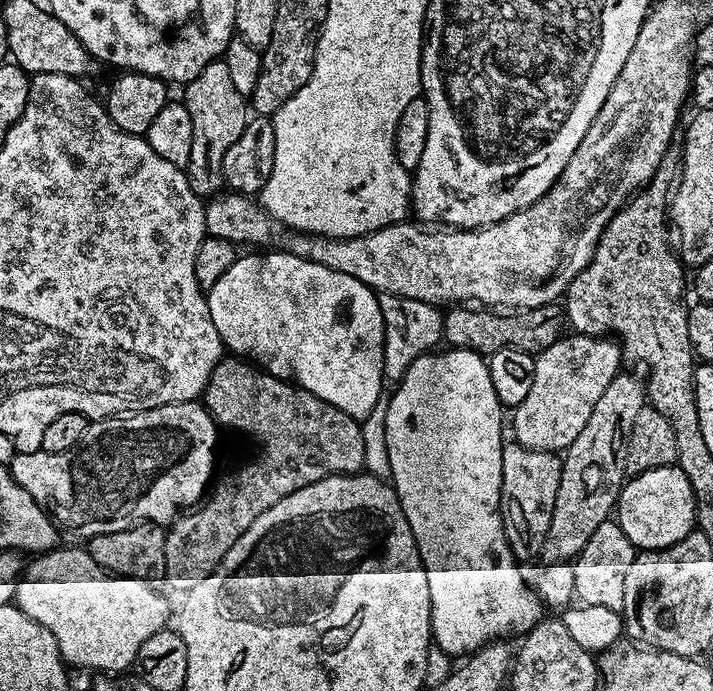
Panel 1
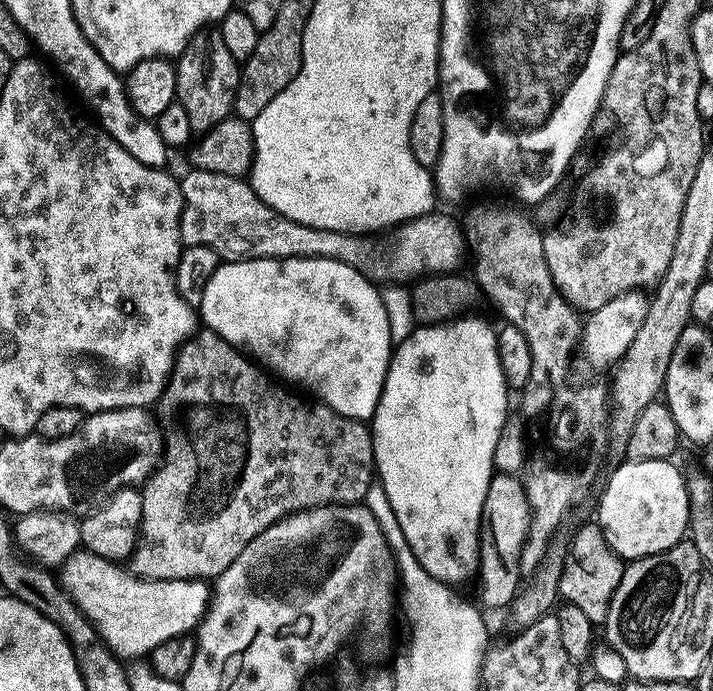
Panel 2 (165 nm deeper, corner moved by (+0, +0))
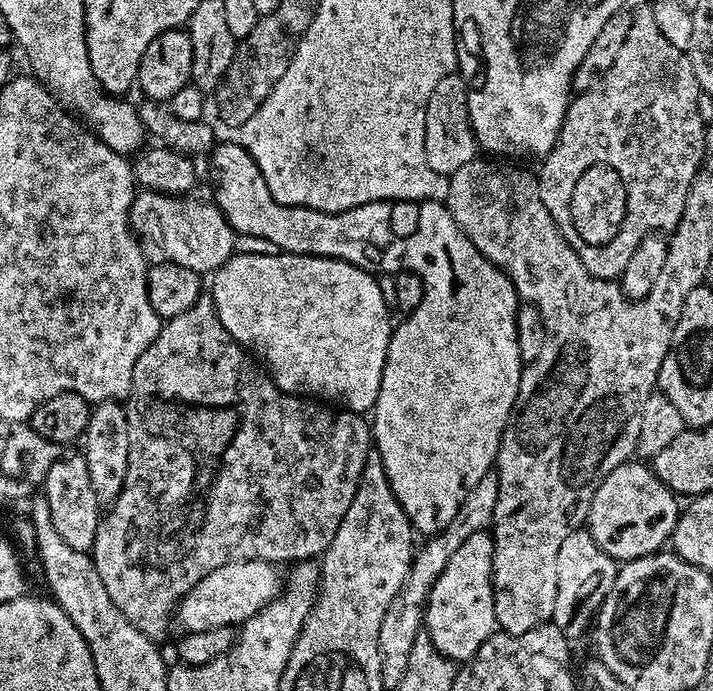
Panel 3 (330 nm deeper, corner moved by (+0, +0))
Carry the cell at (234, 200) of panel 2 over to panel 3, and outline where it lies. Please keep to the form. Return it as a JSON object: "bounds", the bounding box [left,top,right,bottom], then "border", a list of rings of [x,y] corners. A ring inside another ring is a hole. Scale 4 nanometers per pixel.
{"bounds":[130,191,238,274],"border":[[[137,191],[130,223],[145,256],[152,264],[177,264],[201,274],[212,274],[232,259],[238,233],[216,203],[192,195],[196,194]]]}

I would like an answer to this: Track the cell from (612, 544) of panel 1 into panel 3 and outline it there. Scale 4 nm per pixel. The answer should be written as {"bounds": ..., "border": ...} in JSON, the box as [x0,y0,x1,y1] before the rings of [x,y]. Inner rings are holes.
{"bounds":[551,527,618,638],"border":[[[587,527],[574,530],[570,538],[562,541],[562,547],[558,550],[558,598],[554,598],[554,610],[552,611],[551,623],[558,626],[564,635],[569,638],[580,636],[584,631],[589,631],[590,625],[596,619],[596,613],[599,612],[606,594],[610,594],[610,586],[614,586],[614,578],[618,571],[617,561],[611,560],[607,554],[594,542],[592,533]]]}

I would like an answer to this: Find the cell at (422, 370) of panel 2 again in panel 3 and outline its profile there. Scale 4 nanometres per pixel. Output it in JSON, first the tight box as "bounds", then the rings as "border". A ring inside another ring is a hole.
{"bounds":[370,200,522,534],"border":[[[402,200],[396,202],[396,226],[394,228],[386,228],[382,226],[380,232],[376,234],[376,248],[390,248],[393,245],[395,248],[400,248],[400,253],[402,254],[402,269],[411,270],[417,272],[420,275],[420,283],[423,285],[422,295],[420,298],[420,304],[412,312],[407,313],[403,317],[404,321],[401,324],[397,323],[395,325],[392,337],[388,343],[388,353],[386,354],[386,362],[384,363],[384,373],[382,374],[382,386],[380,387],[380,393],[376,399],[376,406],[374,409],[374,417],[376,416],[376,421],[373,419],[371,421],[370,427],[374,437],[374,448],[375,451],[379,452],[382,462],[386,468],[386,474],[388,475],[388,481],[398,502],[402,506],[402,510],[407,514],[408,520],[412,523],[413,529],[417,533],[424,532],[423,534],[435,534],[443,530],[449,522],[454,518],[454,514],[458,514],[458,510],[462,506],[462,502],[470,494],[470,490],[474,490],[474,486],[478,486],[478,482],[487,472],[493,471],[494,465],[496,463],[496,452],[500,449],[500,439],[504,433],[504,428],[508,424],[508,416],[512,412],[512,407],[516,401],[516,395],[520,389],[520,374],[522,371],[522,361],[520,355],[518,354],[518,338],[516,337],[516,310],[518,307],[518,297],[516,295],[516,287],[512,285],[511,280],[508,279],[508,275],[504,273],[503,268],[495,268],[490,261],[483,256],[483,254],[476,249],[472,239],[466,235],[462,229],[454,222],[454,218],[450,213],[448,213],[447,207],[441,201],[438,200]]]}

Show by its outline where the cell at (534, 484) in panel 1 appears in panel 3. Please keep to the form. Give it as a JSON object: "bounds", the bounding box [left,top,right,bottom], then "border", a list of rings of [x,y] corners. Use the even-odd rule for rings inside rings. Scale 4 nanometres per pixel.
{"bounds":[422,531,497,662],"border":[[[487,531],[475,532],[454,550],[446,570],[428,591],[426,607],[422,612],[422,624],[428,633],[427,639],[447,659],[466,662],[497,631],[492,594],[492,555],[494,546]]]}

